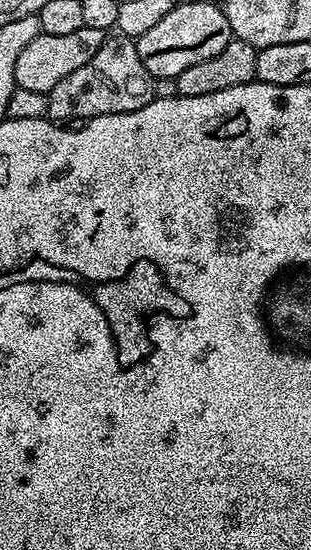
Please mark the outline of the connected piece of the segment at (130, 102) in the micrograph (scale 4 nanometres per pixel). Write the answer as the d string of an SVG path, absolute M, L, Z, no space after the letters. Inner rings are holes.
M110 35L84 67L52 87L46 117L55 123L85 123L91 117L136 111L154 98L152 78L144 63L140 63L137 44L129 37Z

